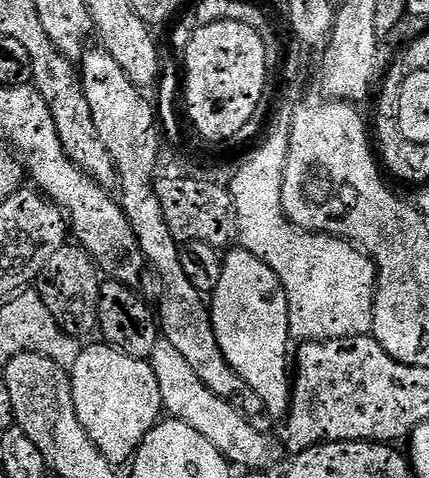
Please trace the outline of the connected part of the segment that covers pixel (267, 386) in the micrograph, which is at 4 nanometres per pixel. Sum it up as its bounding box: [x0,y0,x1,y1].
[208,249,292,421]

